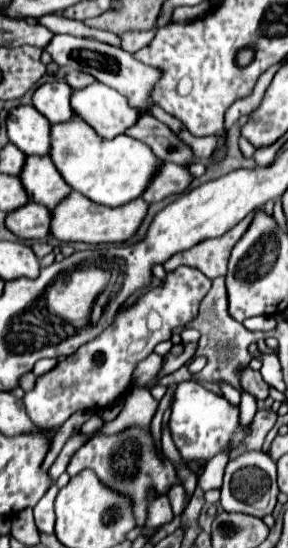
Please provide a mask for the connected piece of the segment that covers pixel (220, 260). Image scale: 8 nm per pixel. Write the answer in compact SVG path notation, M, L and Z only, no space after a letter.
M251 211L239 225L235 225L231 231L227 231L221 237L213 237L213 239L205 239L197 245L193 245L187 251L181 251L177 255L173 255L171 259L167 259L163 263L165 271L173 271L179 265L191 265L197 267L199 271L203 271L209 279L221 277L227 273L227 263L229 263L229 255L231 249L235 247L235 243L245 235L245 231L249 229L253 217L257 211Z

